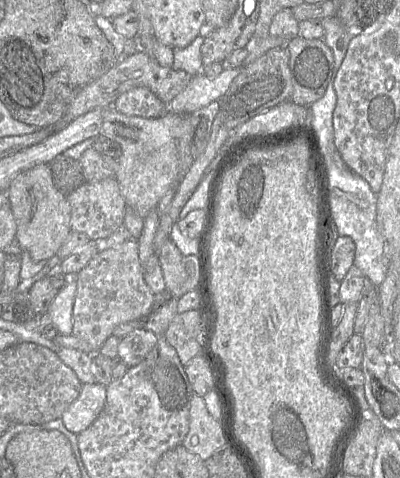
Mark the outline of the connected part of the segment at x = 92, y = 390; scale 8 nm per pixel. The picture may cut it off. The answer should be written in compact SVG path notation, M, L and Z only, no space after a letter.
M99 383L82 385L78 397L61 416L67 430L78 435L95 421L105 405L106 387Z

